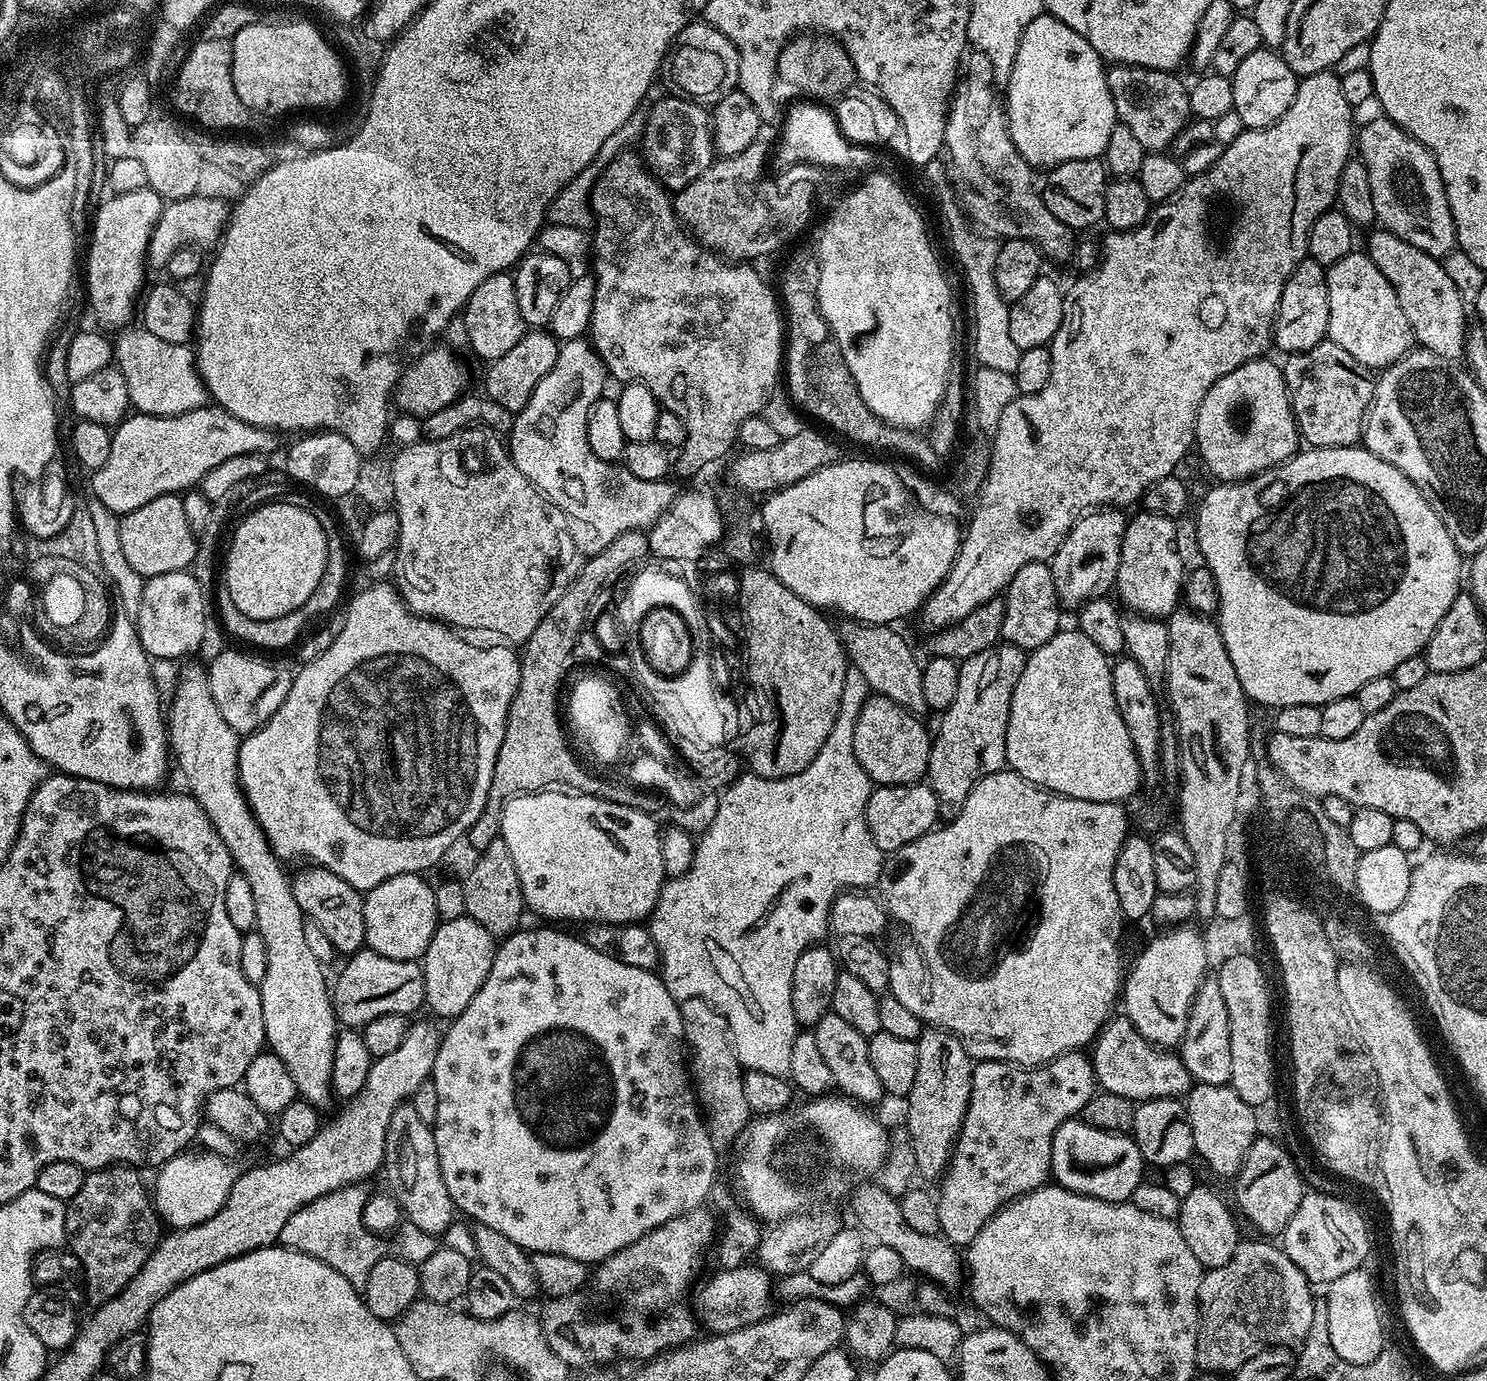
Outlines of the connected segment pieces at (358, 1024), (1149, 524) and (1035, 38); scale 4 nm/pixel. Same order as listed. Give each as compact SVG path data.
M367 946L359 952L351 953L347 957L344 969L336 976L336 984L331 985L330 995L332 998L332 1010L336 1014L337 1021L345 1029L360 1030L370 1018L378 1018L381 1014L413 1014L424 1004L424 969L414 960L395 960L394 958L382 958L374 950Z
M1143 510L1137 512L1136 517L1128 520L1124 531L1114 592L1119 603L1135 615L1167 618L1181 603L1186 575L1184 560L1180 557L1180 544L1176 541L1178 524L1162 514Z
M1042 14L1026 26L1020 39L1018 54L1014 58L1014 70L1006 85L1006 119L1008 133L1018 154L1033 169L1051 170L1062 162L1095 160L1103 157L1106 142L1110 142L1110 130L1118 123L1116 107L1110 98L1110 86L1106 82L1106 64L1094 46L1086 42L1082 34L1070 30L1066 22Z

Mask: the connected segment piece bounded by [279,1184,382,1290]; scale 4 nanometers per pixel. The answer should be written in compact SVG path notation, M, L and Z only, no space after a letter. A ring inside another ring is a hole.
M347 1184L345 1188L310 1201L288 1219L286 1226L282 1226L279 1239L283 1247L326 1262L326 1266L338 1270L338 1274L358 1290L363 1289L371 1267L382 1257L381 1237L371 1232L363 1222L363 1206L369 1193L362 1189L360 1184Z

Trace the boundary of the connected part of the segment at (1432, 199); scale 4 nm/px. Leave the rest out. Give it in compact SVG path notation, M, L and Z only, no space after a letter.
M1372 120L1358 132L1358 158L1366 166L1374 193L1377 221L1387 231L1406 238L1426 254L1443 258L1457 247L1454 218L1446 198L1442 174L1432 152L1392 120Z

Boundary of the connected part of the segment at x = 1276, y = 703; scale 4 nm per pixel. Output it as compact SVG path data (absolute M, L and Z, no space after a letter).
M1363 446L1350 448L1314 448L1297 451L1282 464L1275 464L1265 472L1257 472L1246 480L1220 482L1200 500L1196 508L1196 544L1204 555L1203 563L1214 574L1218 586L1218 623L1226 654L1234 662L1234 674L1242 682L1242 690L1253 705L1265 704L1269 710L1298 706L1299 704L1319 704L1334 702L1338 698L1355 696L1366 682L1374 678L1391 676L1394 666L1406 658L1414 658L1423 653L1430 642L1438 622L1442 622L1450 602L1462 591L1462 553L1454 546L1454 538L1446 534L1442 518L1434 514L1430 502L1390 462L1382 462L1374 453Z

